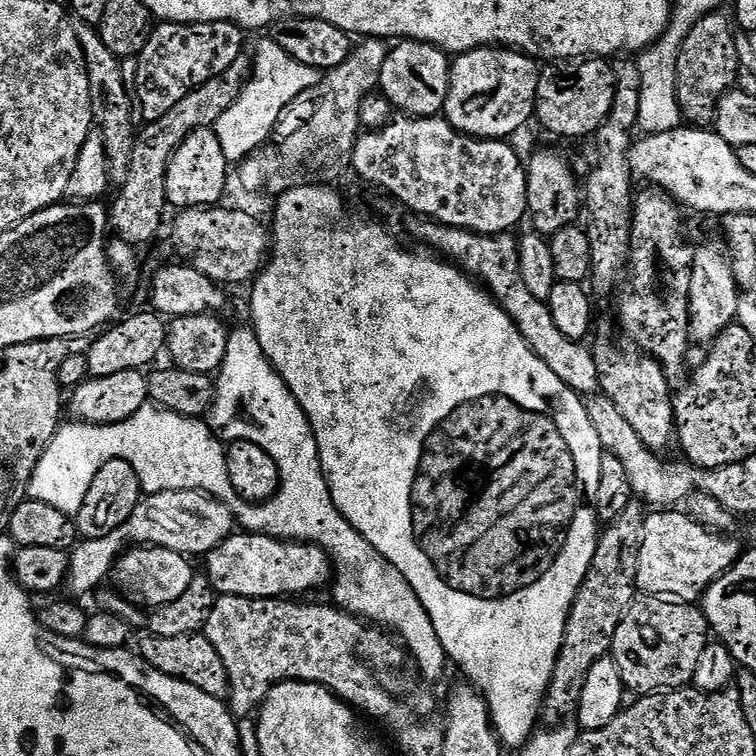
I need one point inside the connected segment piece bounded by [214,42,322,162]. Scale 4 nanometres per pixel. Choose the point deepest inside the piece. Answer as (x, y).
(249, 123)

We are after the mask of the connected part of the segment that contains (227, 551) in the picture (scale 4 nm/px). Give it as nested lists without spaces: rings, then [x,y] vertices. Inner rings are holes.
[[[253,534],[231,535],[224,543],[216,546],[213,552],[205,553],[204,562],[206,562],[204,574],[212,583],[214,592],[222,596],[241,596],[255,600],[307,597],[304,596],[307,592],[312,592],[327,582],[328,575],[332,572],[331,562],[333,563],[329,553],[314,543],[299,540],[279,540],[270,536]]]

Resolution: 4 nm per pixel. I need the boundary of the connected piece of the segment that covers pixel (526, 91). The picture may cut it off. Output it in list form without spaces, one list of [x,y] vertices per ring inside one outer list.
[[[485,46],[469,52],[459,53],[451,61],[449,74],[449,92],[442,97],[443,115],[466,136],[481,140],[504,140],[512,138],[516,131],[529,119],[533,119],[536,110],[536,95],[541,69],[536,68],[537,61],[523,50],[513,50],[508,46]]]

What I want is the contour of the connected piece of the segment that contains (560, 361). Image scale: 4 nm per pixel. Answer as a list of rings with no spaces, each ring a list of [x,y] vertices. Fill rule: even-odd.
[[[522,286],[511,289],[509,296],[512,297],[506,300],[506,304],[510,315],[516,322],[519,335],[524,335],[523,343],[531,348],[532,353],[542,358],[542,362],[546,362],[546,366],[550,366],[550,370],[558,374],[558,378],[567,388],[578,386],[578,390],[588,390],[588,397],[599,393],[599,378],[595,372],[593,353],[587,347],[584,349],[583,343],[566,338],[566,334],[562,334],[562,330],[554,326],[552,314],[545,301],[534,298]]]

